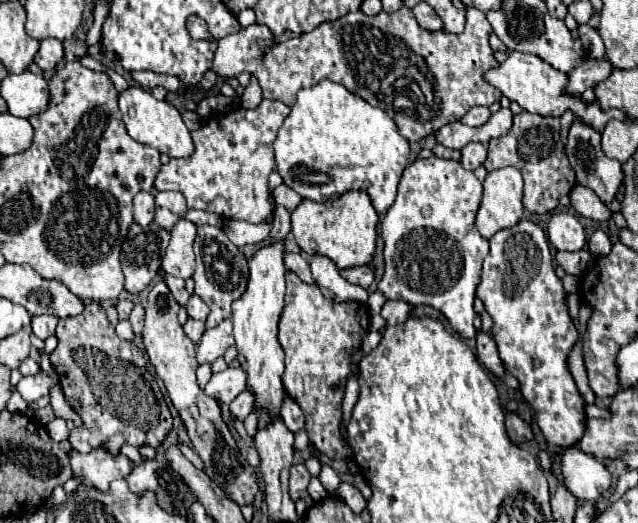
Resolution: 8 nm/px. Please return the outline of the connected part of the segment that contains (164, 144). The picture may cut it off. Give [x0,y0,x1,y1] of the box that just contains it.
[119,85,193,157]

